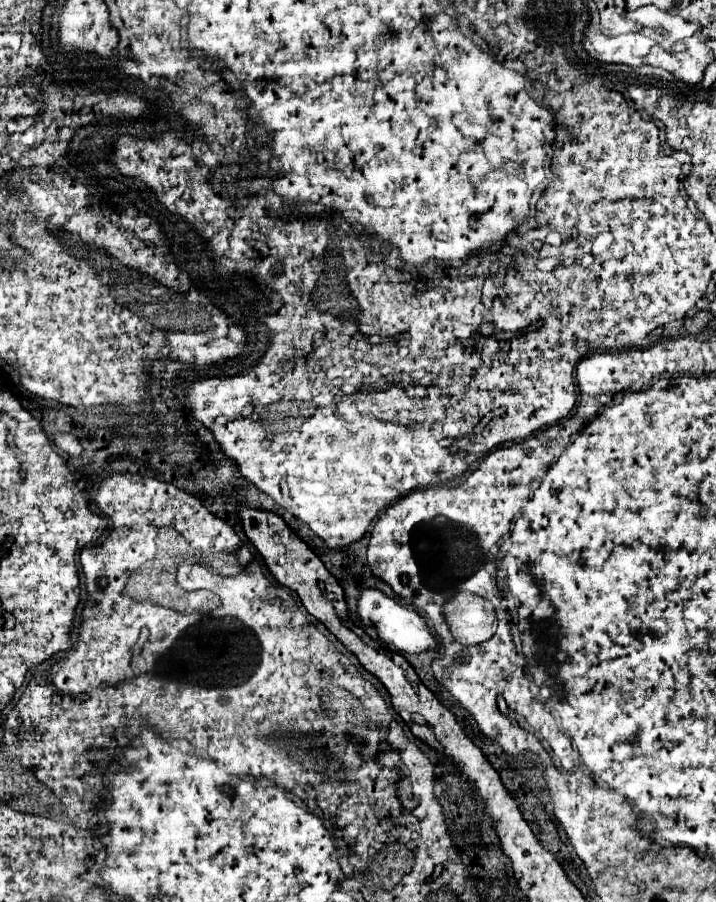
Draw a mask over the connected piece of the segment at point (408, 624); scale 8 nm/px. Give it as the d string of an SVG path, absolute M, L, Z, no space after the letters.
M365 588L359 598L357 598L357 616L363 622L369 622L375 626L377 636L385 642L391 644L393 648L413 654L413 652L423 652L423 650L431 650L435 648L435 636L431 634L431 630L427 628L425 620L411 608L401 606L399 602L395 602L393 598L389 598L387 594L383 594L381 590L373 590L373 588Z

